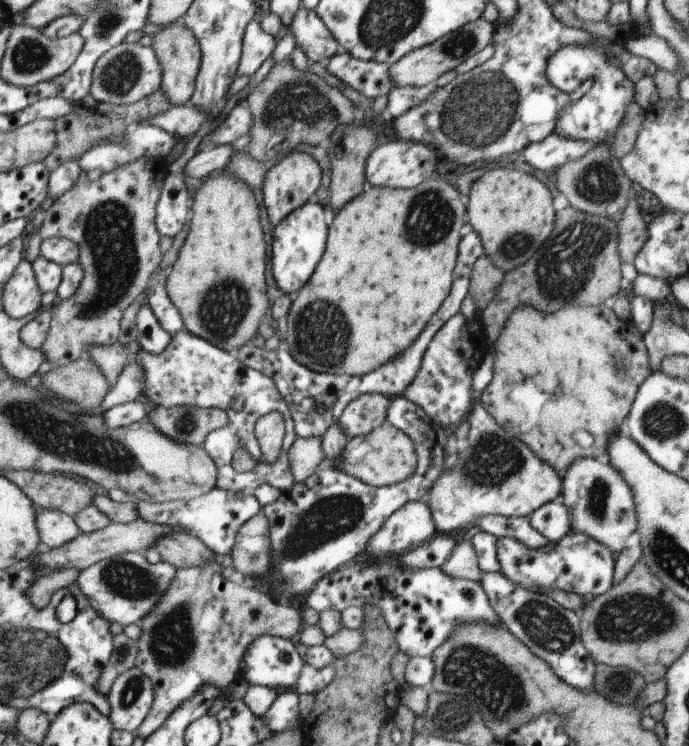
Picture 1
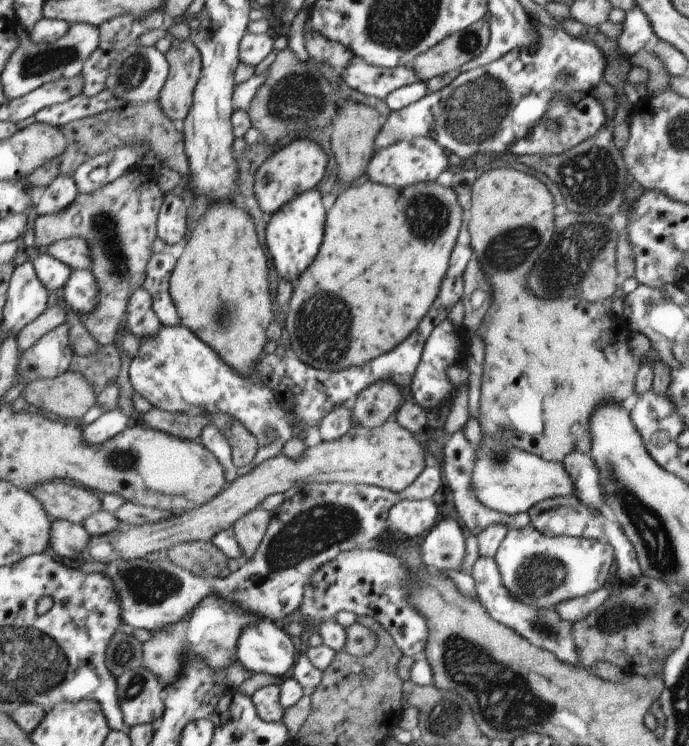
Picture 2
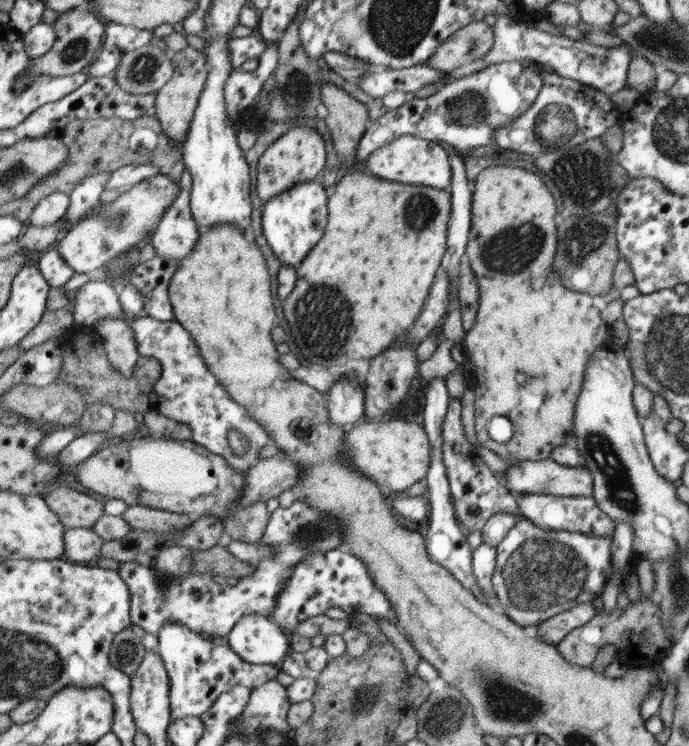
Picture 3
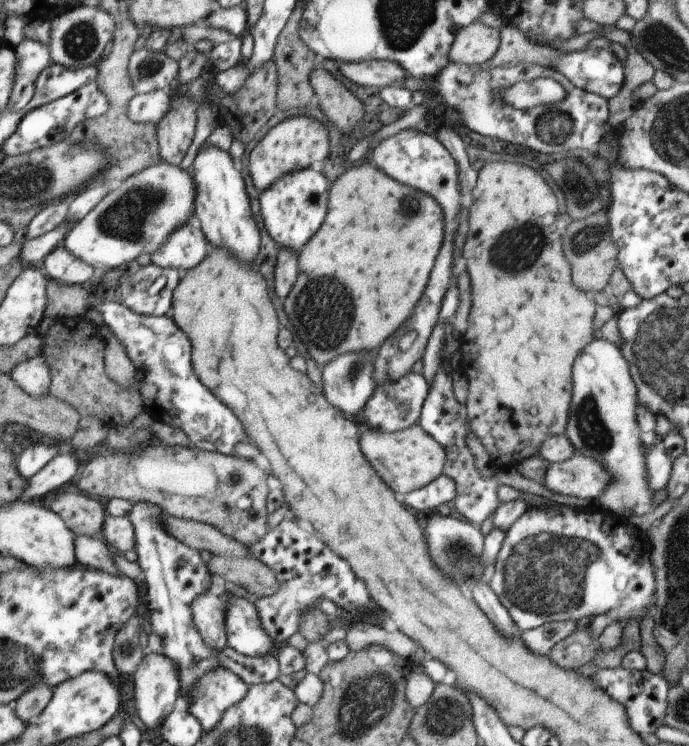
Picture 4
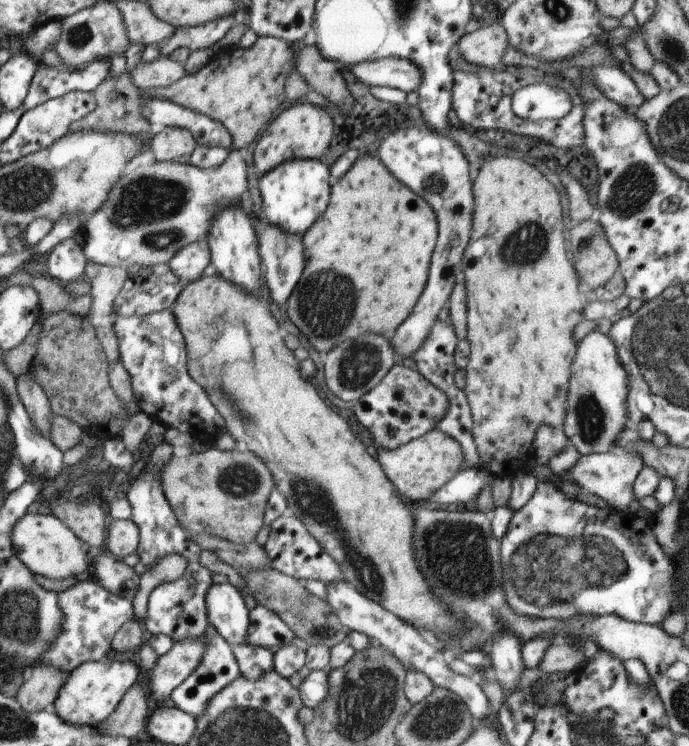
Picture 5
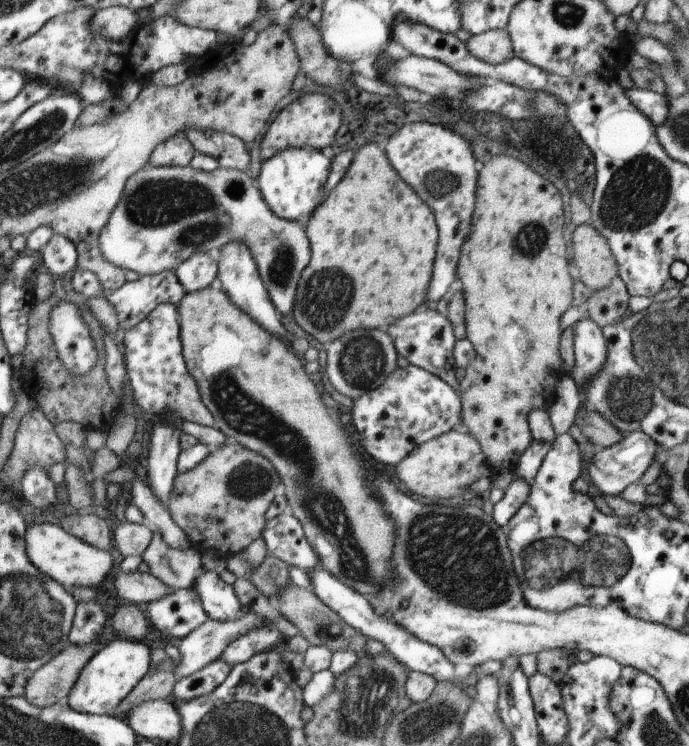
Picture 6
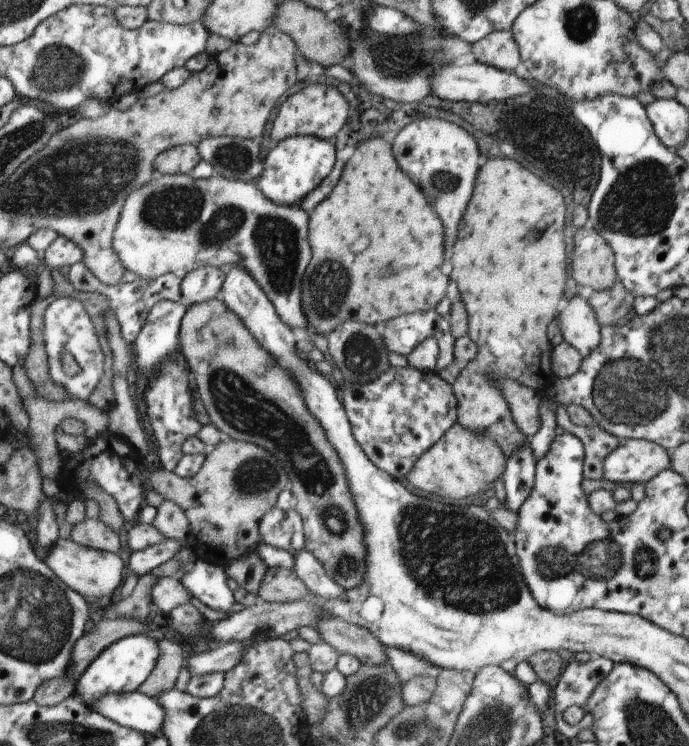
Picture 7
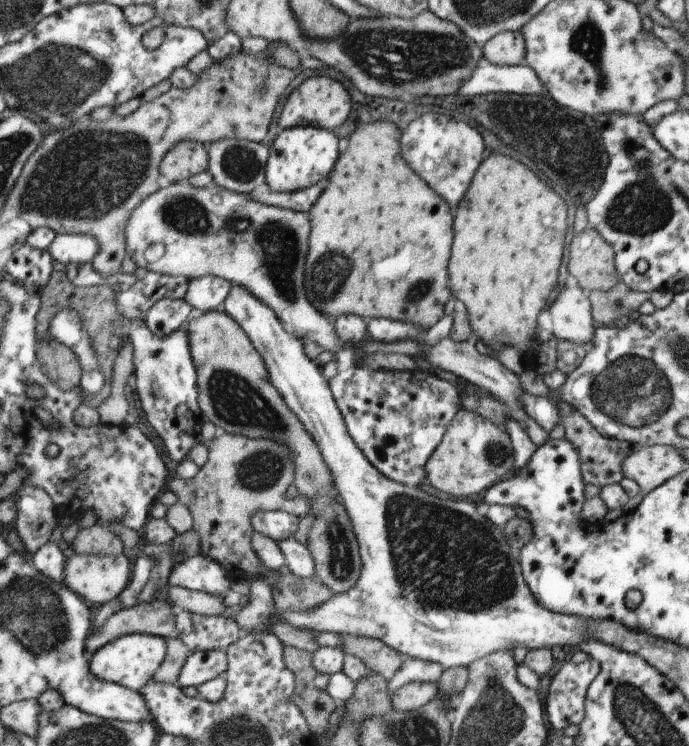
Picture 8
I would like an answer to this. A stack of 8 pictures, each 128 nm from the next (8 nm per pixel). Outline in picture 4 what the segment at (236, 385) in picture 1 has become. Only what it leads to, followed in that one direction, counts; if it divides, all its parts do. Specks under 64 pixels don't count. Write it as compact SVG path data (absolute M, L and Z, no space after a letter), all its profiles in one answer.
M95 290L95 298L93 300L91 310L100 312L100 315L105 319L116 337L125 345L125 350L128 352L133 364L142 366L142 371L145 374L142 379L138 379L138 388L141 393L143 404L145 405L144 412L148 413L154 421L165 423L172 426L174 429L182 429L183 432L190 438L191 446L198 449L203 449L205 452L218 452L224 455L236 455L235 448L242 442L250 442L247 433L244 432L243 425L238 417L226 404L219 400L216 394L212 393L202 381L196 377L194 372L194 362L192 358L192 345L190 338L175 324L174 318L170 315L155 316L155 315L140 315L138 312L133 312L127 305L122 302L113 300L111 293L100 293L100 290Z

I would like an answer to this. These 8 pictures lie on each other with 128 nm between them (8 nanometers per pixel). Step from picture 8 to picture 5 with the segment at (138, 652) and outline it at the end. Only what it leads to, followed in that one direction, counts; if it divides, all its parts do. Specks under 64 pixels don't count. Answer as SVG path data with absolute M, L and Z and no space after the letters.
M113 656L101 662L88 662L80 666L65 682L53 710L70 725L98 727L110 719L126 692L137 682L140 671L136 660L116 662Z

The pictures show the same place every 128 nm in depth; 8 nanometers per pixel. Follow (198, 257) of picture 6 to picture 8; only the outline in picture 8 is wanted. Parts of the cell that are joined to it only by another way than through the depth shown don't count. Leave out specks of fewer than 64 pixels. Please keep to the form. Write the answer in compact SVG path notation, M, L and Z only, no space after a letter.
M204 275L188 281L184 299L204 313L216 311L221 309L231 294L232 285L222 277Z

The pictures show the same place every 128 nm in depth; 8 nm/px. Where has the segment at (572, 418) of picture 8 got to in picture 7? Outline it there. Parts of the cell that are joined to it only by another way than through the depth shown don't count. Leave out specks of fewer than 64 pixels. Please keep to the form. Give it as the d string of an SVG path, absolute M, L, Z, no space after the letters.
M566 407L556 408L557 424L566 433L572 433L583 441L586 458L583 462L583 478L602 480L604 478L604 460L606 456L616 450L622 440L602 429L597 423L592 426L578 426L570 420Z

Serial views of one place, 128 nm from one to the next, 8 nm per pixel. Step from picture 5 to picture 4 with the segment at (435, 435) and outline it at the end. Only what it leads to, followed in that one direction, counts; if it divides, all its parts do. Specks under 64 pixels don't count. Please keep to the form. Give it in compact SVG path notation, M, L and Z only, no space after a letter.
M420 424L397 432L385 432L363 426L360 438L364 457L384 482L399 494L408 494L426 487L443 475L448 453Z

